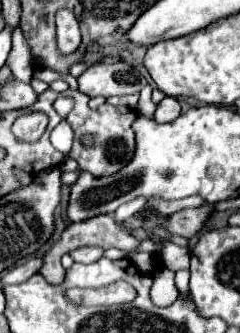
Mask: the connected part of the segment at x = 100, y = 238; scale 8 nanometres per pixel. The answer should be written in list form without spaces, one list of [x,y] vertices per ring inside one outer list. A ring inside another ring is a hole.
[[[110,214],[94,216],[90,220],[70,224],[64,230],[64,254],[84,246],[98,246],[98,248],[118,248],[118,250],[132,250],[138,244],[134,236],[124,232]]]

